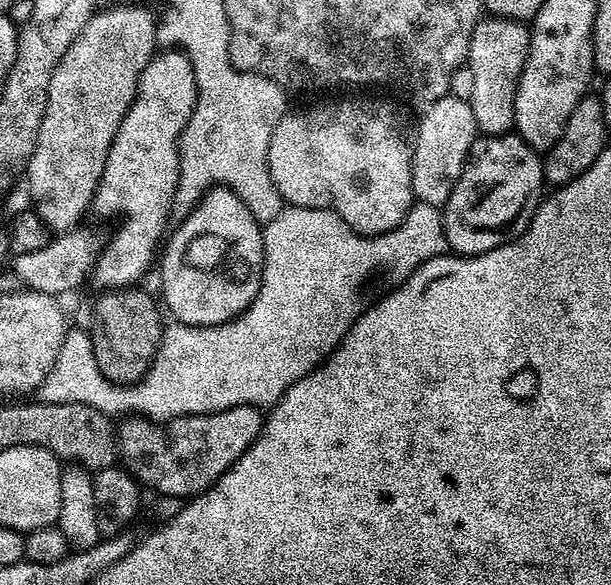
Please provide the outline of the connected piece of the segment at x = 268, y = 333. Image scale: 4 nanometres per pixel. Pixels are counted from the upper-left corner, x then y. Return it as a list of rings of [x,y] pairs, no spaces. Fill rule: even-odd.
[[[415,202],[410,205],[408,214],[395,226],[390,232],[383,232],[381,236],[363,236],[361,232],[352,230],[343,222],[336,213],[331,212],[329,208],[295,208],[293,206],[283,207],[282,212],[275,220],[271,220],[269,224],[262,229],[262,245],[266,253],[262,259],[262,285],[256,294],[256,298],[242,311],[235,320],[229,320],[223,324],[216,326],[191,326],[190,324],[171,323],[163,331],[162,340],[158,344],[158,353],[154,355],[154,359],[150,362],[150,369],[146,371],[145,376],[136,384],[116,384],[109,380],[102,372],[102,367],[98,365],[98,359],[94,353],[94,347],[90,341],[89,331],[71,327],[66,333],[64,342],[60,346],[60,354],[56,354],[56,362],[52,366],[52,370],[48,370],[48,378],[44,378],[44,382],[38,387],[36,393],[38,400],[44,402],[64,402],[65,404],[83,404],[84,406],[92,406],[96,410],[100,410],[106,416],[111,418],[126,418],[131,414],[136,416],[145,416],[147,420],[155,422],[167,422],[166,420],[177,421],[179,418],[188,416],[203,416],[204,414],[212,414],[213,412],[223,412],[229,408],[236,406],[244,406],[252,404],[255,406],[273,406],[277,404],[278,399],[290,389],[296,381],[304,378],[315,368],[319,367],[329,357],[330,353],[342,343],[347,332],[350,331],[351,324],[356,319],[356,311],[354,312],[354,299],[358,296],[358,287],[369,278],[373,272],[378,272],[381,268],[395,268],[401,274],[409,274],[415,268],[420,267],[426,260],[431,260],[434,256],[445,256],[448,252],[446,235],[444,234],[444,226],[442,225],[442,213],[435,205]]]

